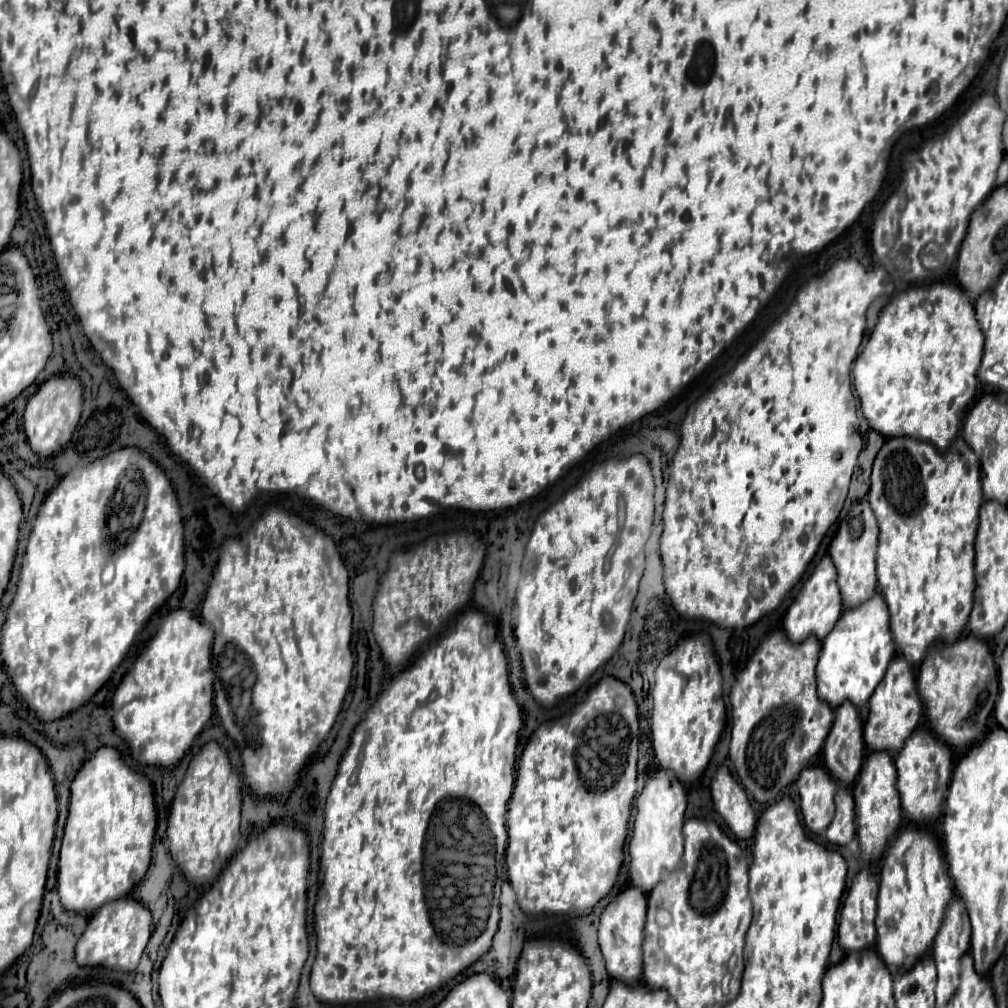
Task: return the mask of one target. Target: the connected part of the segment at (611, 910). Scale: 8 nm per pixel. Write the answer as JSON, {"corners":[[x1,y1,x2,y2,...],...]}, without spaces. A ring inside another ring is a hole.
{"corners":[[624,890,614,904,608,904,602,912,598,926,598,942,606,960,606,970,610,978,620,980,624,984,638,984,642,976,642,938,644,938,644,922,646,922,646,896,638,894,638,890]]}

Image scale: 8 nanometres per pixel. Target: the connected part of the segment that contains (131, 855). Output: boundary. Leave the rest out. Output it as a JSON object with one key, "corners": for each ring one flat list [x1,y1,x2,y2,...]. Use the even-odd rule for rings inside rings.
{"corners":[[98,748,80,768,72,782,70,812,64,828,60,862,58,862,58,894,66,910,78,914,92,914,106,902,124,898,146,874,152,858,152,840,156,832,154,796,148,778,134,774,120,760,114,748]]}

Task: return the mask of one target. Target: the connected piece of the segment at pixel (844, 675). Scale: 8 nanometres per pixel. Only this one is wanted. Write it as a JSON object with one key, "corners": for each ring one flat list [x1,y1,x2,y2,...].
{"corners":[[874,594,870,602,842,612,840,620,822,642,820,660,816,666,818,698,832,708,838,708,844,702,852,702,854,706,868,704,892,658,894,642,890,638,890,624,886,622,886,602,882,602,880,594]]}

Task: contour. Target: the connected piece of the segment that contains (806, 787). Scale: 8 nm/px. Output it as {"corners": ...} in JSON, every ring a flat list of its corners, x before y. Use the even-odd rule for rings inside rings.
{"corners":[[810,766,802,770,796,786,800,794,800,812,804,824,810,832,820,834,834,818,834,796,838,784,830,778,824,766]]}

